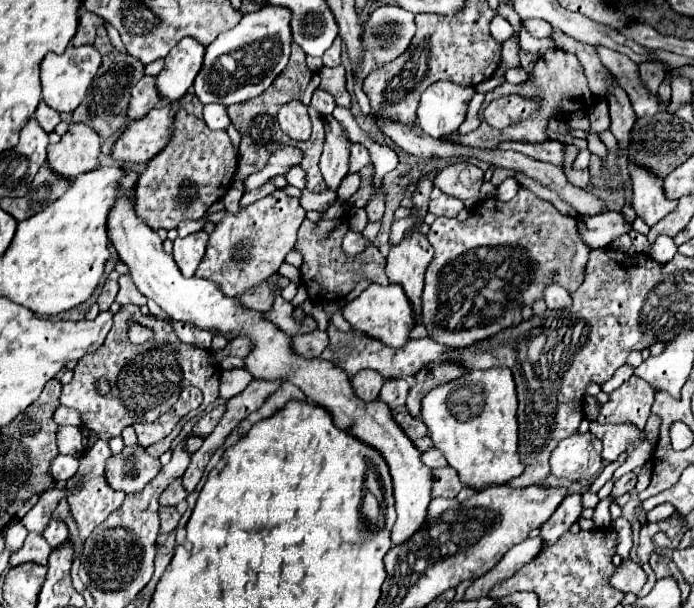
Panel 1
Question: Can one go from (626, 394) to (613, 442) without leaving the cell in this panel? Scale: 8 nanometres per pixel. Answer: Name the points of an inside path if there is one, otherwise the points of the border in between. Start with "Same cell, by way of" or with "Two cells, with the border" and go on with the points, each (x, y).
Two cells, with the border (597, 421), (601, 422), (602, 424), (619, 424), (629, 422), (633, 425), (639, 426), (639, 429), (641, 430)

